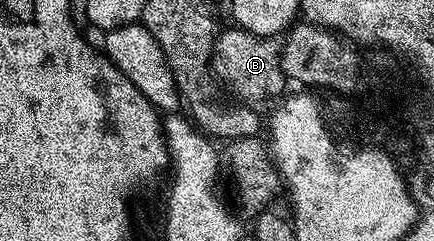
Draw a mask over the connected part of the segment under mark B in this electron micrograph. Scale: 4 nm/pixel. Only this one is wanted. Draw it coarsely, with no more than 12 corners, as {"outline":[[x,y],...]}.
{"outline":[[223,30],[210,69],[240,100],[279,98],[281,42]]}

